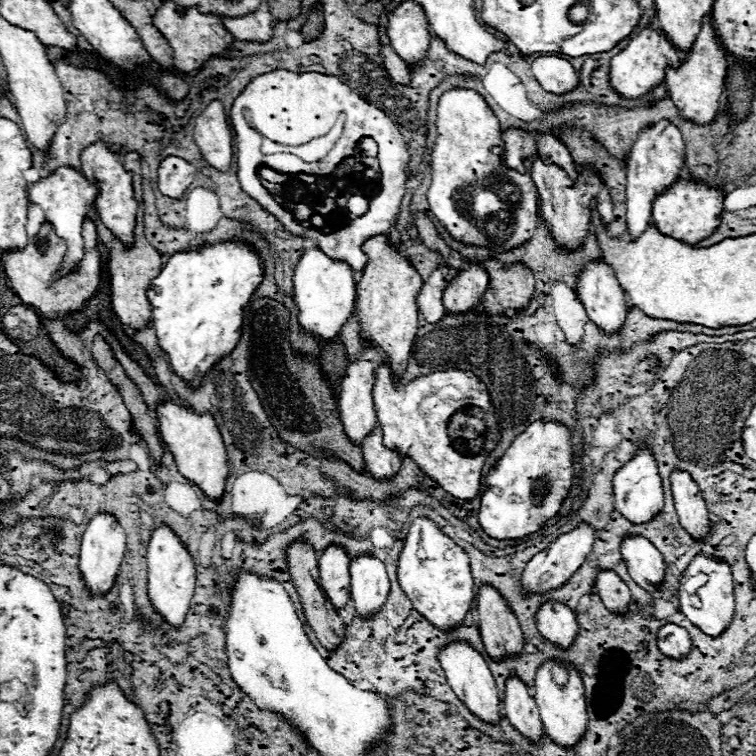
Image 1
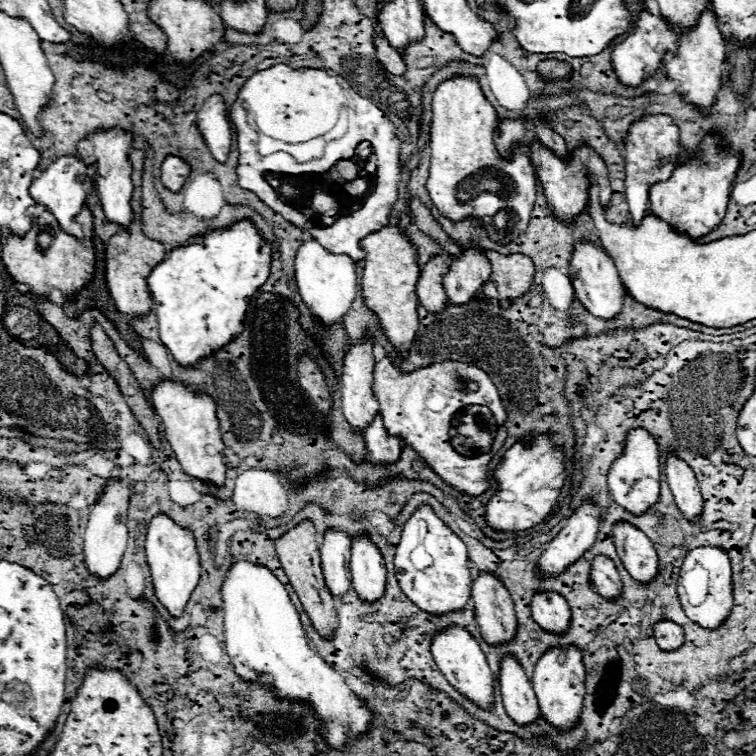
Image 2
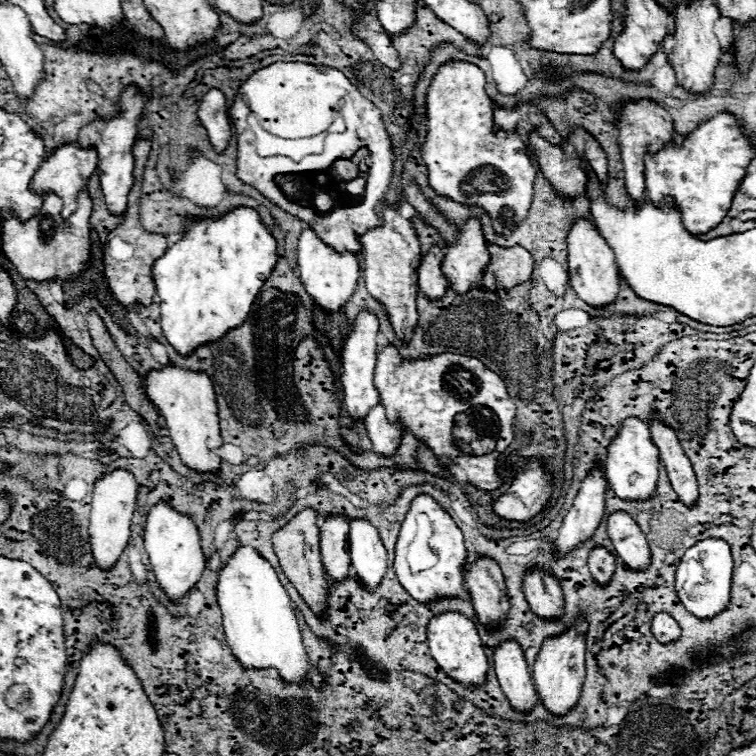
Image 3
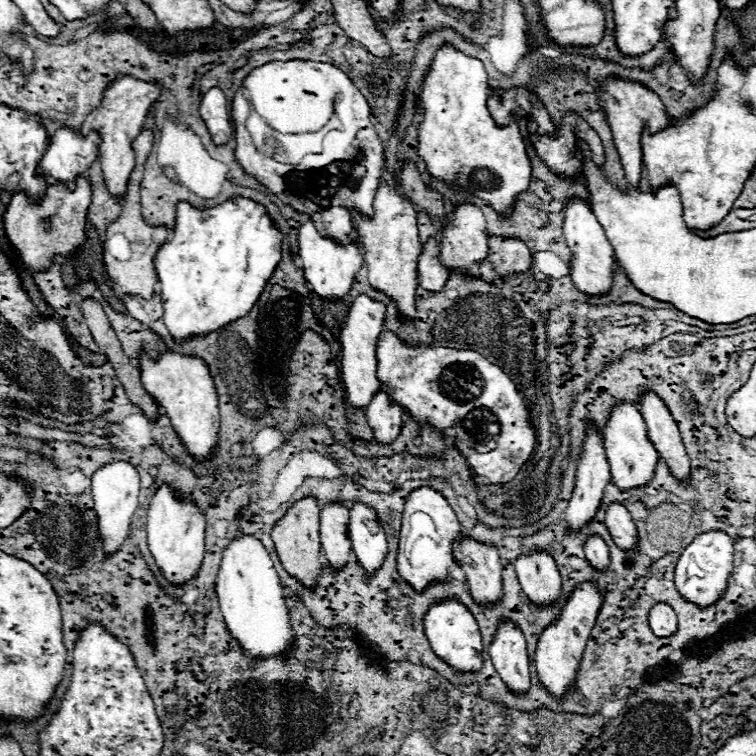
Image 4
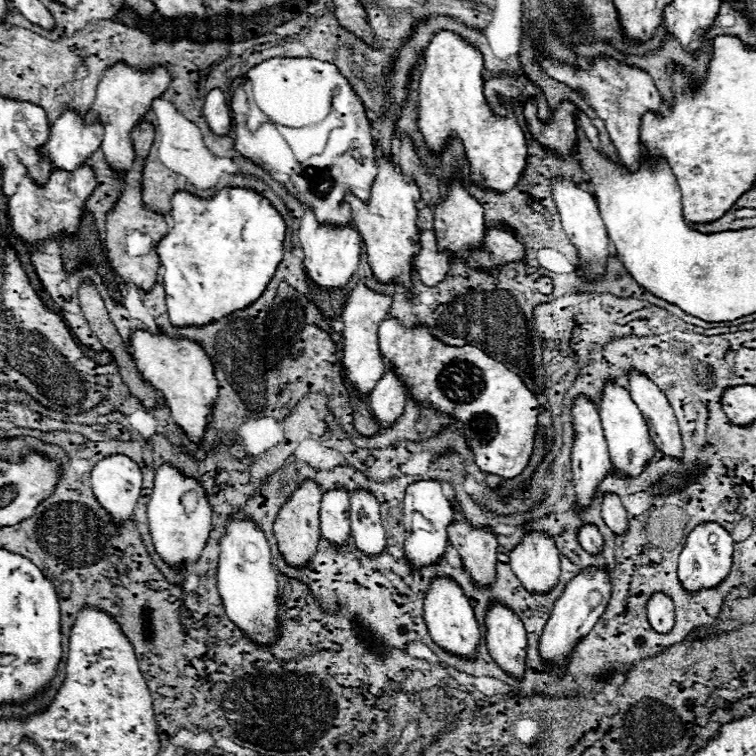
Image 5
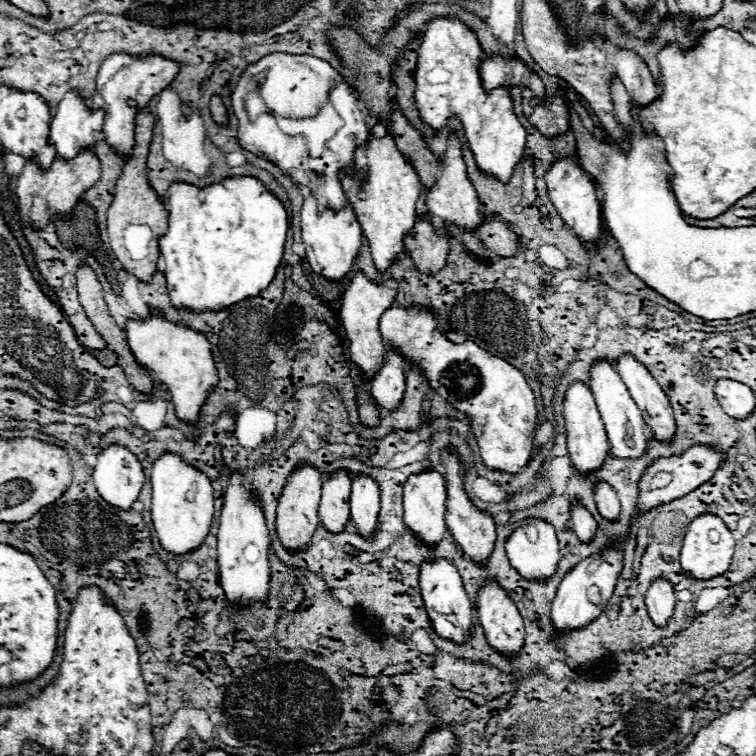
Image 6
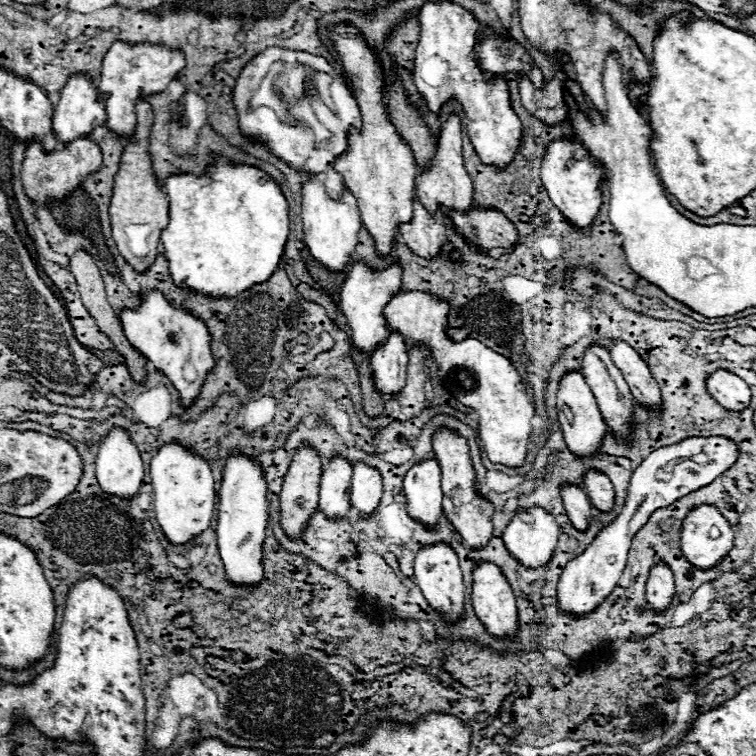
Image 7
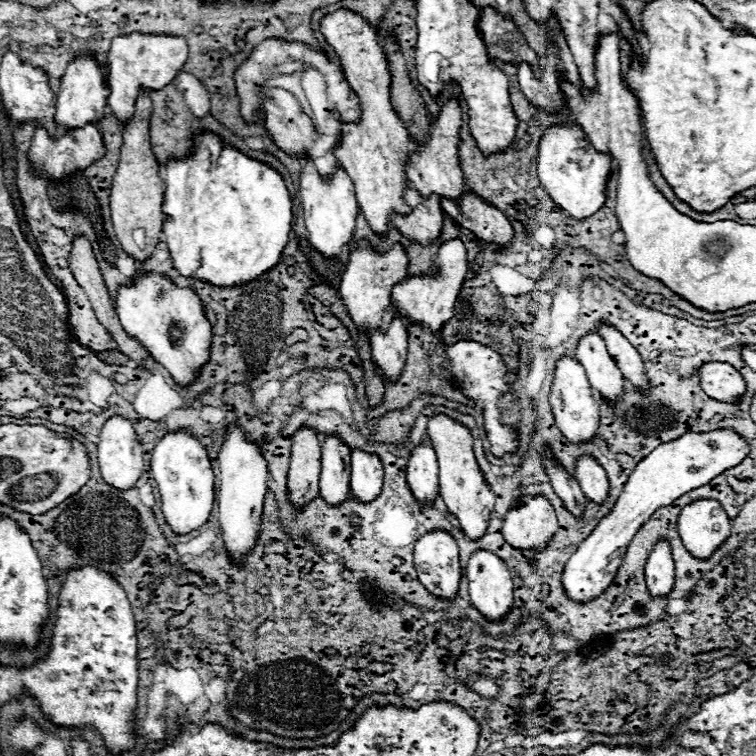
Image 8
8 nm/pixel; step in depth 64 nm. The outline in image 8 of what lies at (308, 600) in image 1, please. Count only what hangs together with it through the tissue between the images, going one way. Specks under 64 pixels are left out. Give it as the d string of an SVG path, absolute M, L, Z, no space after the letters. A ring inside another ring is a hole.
M302 428L292 440L292 456L288 470L288 500L294 508L302 508L318 496L322 448L316 432Z

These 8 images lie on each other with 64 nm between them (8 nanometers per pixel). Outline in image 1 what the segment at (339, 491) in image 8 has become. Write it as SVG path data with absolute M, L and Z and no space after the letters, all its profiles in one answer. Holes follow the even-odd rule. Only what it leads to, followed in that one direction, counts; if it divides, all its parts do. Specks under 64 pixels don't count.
M330 546L318 560L318 572L320 572L320 584L326 592L326 598L330 604L334 604L336 610L342 610L350 600L350 558L346 556L344 548Z

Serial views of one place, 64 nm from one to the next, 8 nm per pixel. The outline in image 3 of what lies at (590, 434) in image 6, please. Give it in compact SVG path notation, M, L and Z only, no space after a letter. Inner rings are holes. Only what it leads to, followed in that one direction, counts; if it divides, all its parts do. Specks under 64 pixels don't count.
M590 472L582 482L582 488L564 516L562 528L554 540L556 556L568 556L576 546L586 542L600 526L604 516L604 492L608 488L604 472Z

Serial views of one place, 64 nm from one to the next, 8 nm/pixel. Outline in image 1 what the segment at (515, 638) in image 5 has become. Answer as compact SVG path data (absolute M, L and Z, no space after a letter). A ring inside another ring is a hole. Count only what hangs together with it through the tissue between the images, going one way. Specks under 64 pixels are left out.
M510 678L506 684L506 696L502 700L502 712L510 724L530 742L540 742L542 722L538 714L536 700L530 694L530 688L524 686L518 678Z

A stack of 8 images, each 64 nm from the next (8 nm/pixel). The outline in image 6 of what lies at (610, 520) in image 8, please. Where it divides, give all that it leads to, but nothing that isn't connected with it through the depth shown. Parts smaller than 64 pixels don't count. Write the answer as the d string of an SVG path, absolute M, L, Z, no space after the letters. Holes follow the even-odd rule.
M692 446L688 448L682 456L672 456L672 458L658 458L642 476L638 488L640 488L640 498L638 498L638 506L644 510L650 510L652 506L658 506L662 502L670 502L676 500L688 492L692 492L694 488L698 488L700 484L704 484L706 480L710 480L718 468L718 464L724 460L722 454L714 452L712 448L706 446ZM614 550L594 554L582 560L578 566L574 566L560 582L556 598L552 602L550 618L552 618L554 630L558 634L564 634L564 632L572 632L578 628L586 628L586 624L592 624L602 614L602 608L610 602L620 570L622 570L622 554Z

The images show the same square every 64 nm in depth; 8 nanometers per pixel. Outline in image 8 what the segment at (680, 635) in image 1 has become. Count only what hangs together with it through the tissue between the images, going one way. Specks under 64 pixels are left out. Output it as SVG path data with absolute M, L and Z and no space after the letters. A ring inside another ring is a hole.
M658 542L646 562L646 586L650 596L668 596L674 588L674 562L668 542Z

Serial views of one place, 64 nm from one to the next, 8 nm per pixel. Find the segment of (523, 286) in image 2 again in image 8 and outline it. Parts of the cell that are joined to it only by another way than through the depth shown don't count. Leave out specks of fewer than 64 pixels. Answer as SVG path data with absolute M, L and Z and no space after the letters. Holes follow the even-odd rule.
M466 192L460 200L440 200L444 212L454 218L460 228L474 234L478 242L492 242L496 246L506 246L514 238L514 228L504 212Z

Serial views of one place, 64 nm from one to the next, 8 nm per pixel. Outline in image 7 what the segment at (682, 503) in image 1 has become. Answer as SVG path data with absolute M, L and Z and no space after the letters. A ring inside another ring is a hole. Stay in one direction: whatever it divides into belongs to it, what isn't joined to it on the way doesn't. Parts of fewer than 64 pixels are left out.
M622 340L614 342L610 346L610 354L614 364L618 364L618 370L622 372L622 378L626 380L634 400L638 404L646 404L646 408L654 412L662 412L662 394L656 384L656 380L650 374L650 368L640 358L640 354L624 344Z

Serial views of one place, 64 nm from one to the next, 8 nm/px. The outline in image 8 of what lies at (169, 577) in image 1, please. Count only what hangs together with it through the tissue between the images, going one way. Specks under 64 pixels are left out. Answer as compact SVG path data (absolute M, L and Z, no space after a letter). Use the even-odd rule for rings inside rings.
M184 430L166 434L154 448L150 460L150 472L158 488L160 510L166 524L176 536L184 536L192 530L198 530L208 522L214 506L214 472L206 448Z

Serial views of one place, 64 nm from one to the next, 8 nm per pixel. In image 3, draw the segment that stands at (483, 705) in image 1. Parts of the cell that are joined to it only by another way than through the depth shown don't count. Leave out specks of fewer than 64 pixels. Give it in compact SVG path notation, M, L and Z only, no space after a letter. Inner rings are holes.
M446 612L446 614L440 614L434 620L430 620L428 642L430 642L430 654L434 656L438 666L452 680L458 680L460 684L474 686L474 688L480 688L480 686L486 684L486 678L488 678L488 672L490 672L490 664L488 664L488 658L484 654L478 630L474 628L474 624L466 616L454 614L454 612Z

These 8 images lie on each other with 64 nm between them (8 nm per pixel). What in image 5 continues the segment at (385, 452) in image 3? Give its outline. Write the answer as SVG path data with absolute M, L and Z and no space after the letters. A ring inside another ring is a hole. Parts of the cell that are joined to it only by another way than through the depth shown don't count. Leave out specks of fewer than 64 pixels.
M386 372L372 390L368 406L370 412L374 412L374 420L378 420L380 428L392 428L394 420L398 420L398 416L404 412L404 402L406 396L402 384L394 372Z

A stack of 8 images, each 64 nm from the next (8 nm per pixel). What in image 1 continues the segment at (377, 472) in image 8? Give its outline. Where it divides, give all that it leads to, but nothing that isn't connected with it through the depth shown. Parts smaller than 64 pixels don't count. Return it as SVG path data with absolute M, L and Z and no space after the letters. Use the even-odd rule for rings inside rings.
M364 554L350 564L350 598L358 616L374 616L386 602L390 580L380 560Z

